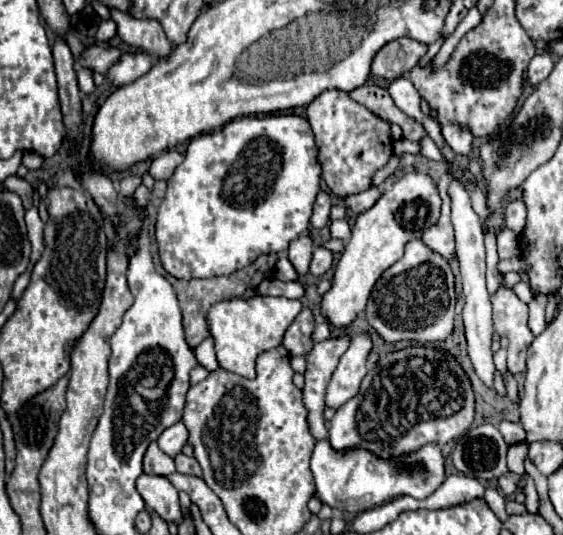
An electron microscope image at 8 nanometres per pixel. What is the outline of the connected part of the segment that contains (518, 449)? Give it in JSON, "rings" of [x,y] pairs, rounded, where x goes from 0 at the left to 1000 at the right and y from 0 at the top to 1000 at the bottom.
{"rings":[[[911,830],[904,834],[904,849],[901,849],[901,871],[908,882],[929,890],[933,886],[933,875],[929,875],[929,860],[936,852],[936,830]]]}

